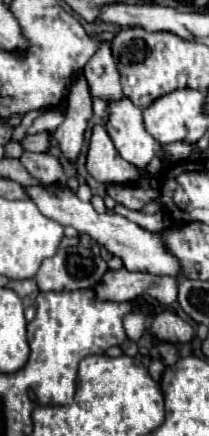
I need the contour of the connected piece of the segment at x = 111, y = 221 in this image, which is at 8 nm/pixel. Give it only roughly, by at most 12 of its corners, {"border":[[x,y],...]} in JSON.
{"border":[[65,184],[25,186],[43,216],[89,234],[127,270],[177,276],[159,234],[97,214]]}

